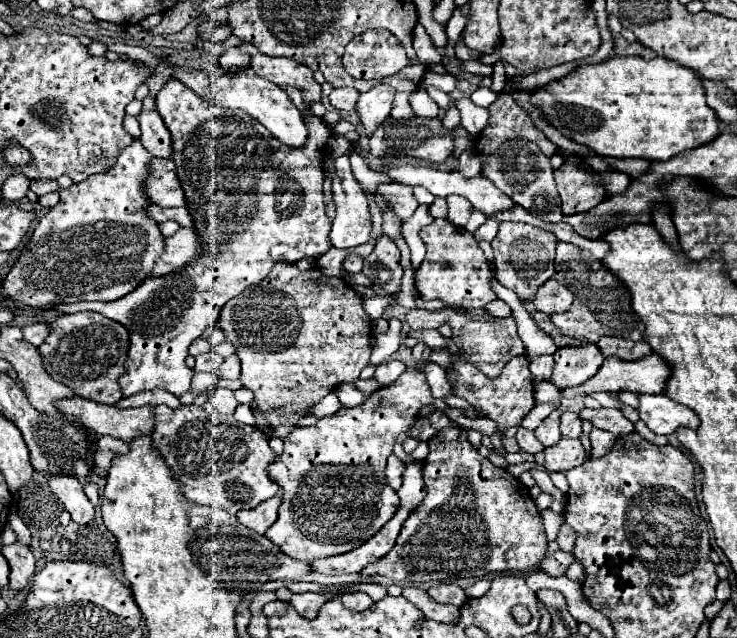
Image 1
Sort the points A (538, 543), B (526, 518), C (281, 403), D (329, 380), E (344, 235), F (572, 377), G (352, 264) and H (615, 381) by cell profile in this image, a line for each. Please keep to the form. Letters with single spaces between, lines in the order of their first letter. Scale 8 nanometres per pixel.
A B
C D
E
F
G
H

